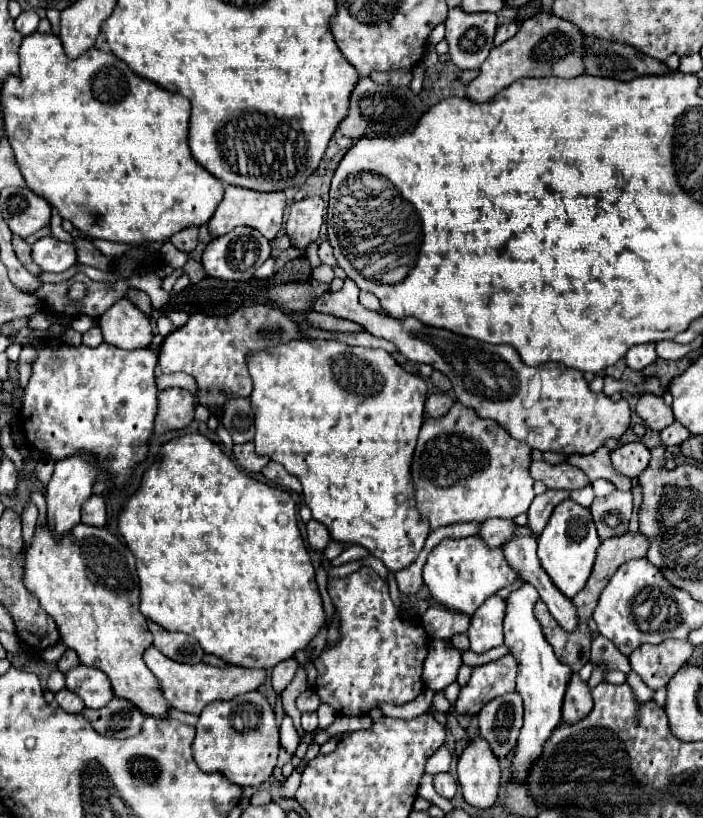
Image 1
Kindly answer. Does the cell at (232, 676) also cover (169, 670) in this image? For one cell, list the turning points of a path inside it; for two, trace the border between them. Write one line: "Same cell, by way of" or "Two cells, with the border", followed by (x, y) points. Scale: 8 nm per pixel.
Same cell, by way of (201, 671)

